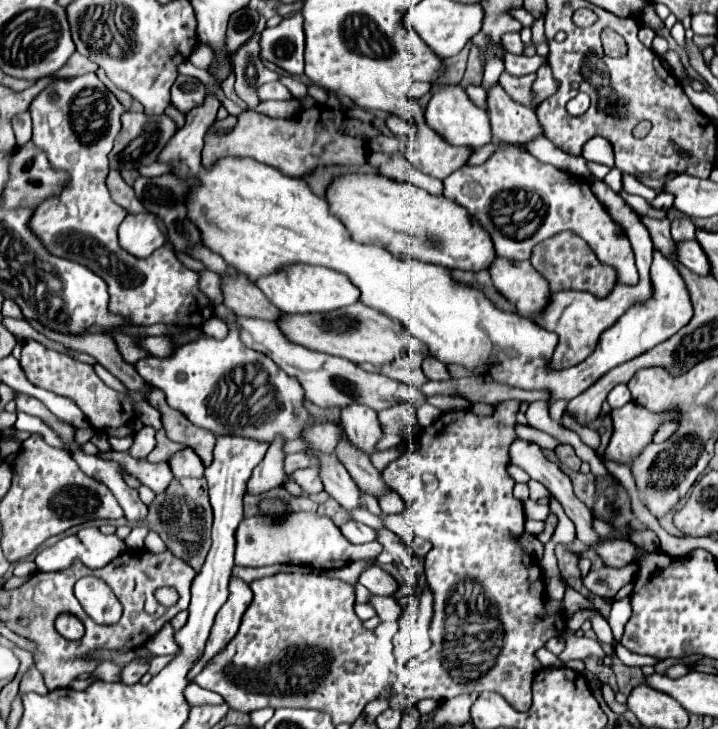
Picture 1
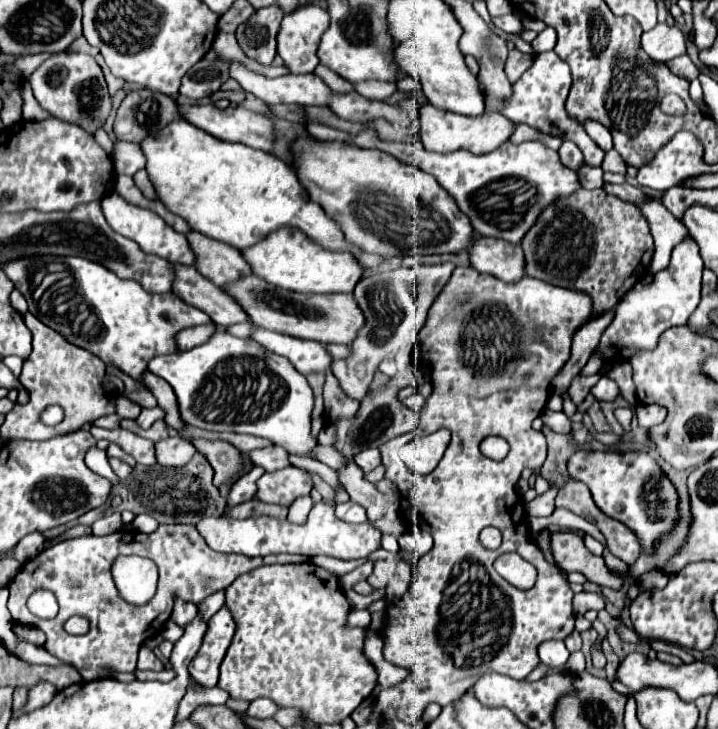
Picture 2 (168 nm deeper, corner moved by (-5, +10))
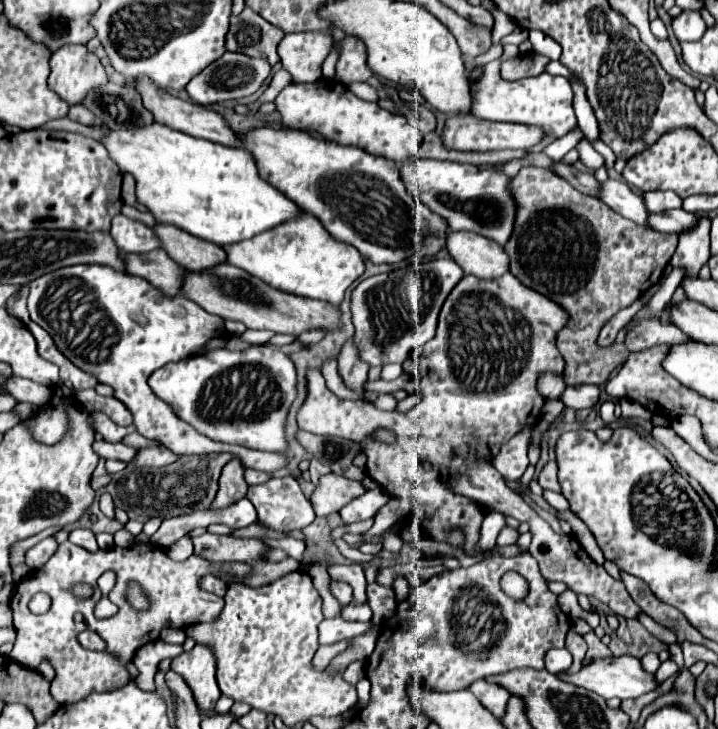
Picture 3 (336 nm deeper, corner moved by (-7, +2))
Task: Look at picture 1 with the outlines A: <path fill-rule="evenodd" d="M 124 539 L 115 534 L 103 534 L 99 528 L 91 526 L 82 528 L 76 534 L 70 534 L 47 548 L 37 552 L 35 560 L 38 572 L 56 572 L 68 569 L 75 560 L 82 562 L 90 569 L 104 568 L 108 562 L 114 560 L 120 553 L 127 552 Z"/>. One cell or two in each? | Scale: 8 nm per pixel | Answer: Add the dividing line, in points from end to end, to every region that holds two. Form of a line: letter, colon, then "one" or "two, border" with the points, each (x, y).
A: one

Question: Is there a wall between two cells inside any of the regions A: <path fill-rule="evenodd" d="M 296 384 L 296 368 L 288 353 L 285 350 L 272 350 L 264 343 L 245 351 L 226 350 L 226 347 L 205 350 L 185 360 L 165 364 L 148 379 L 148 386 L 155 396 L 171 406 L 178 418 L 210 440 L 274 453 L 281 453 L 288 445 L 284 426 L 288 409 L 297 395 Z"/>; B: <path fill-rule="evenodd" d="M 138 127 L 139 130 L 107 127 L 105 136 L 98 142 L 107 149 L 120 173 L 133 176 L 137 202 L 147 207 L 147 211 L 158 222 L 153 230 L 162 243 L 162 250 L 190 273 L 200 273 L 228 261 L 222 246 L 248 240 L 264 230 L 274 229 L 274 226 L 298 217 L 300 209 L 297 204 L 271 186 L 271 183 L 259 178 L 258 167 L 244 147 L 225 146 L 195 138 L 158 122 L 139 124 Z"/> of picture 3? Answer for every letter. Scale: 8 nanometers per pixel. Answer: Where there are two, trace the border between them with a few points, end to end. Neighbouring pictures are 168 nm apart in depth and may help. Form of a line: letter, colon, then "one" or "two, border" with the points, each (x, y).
A: one
B: two, border (158, 223), (176, 225), (192, 235), (221, 246)

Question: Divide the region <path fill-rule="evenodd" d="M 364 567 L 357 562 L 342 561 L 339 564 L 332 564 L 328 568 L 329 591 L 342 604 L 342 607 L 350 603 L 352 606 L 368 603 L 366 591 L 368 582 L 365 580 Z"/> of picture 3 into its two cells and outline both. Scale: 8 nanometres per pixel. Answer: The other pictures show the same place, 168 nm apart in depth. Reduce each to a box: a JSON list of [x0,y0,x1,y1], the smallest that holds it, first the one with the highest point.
[[328,561,368,606],[329,577,353,607]]

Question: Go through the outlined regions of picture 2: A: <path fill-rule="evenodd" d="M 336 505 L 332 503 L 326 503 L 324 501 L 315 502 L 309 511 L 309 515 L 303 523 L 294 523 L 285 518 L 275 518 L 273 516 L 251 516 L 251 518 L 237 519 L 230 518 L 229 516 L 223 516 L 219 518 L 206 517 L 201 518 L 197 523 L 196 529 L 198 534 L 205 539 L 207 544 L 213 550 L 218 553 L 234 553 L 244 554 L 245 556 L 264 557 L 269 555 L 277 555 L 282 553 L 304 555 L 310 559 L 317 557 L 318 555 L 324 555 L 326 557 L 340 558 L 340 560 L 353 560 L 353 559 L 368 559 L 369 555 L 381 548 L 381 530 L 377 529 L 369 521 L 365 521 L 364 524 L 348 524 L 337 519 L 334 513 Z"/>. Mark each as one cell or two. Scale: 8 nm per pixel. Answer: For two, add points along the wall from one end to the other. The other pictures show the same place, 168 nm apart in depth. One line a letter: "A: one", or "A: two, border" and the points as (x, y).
A: one

